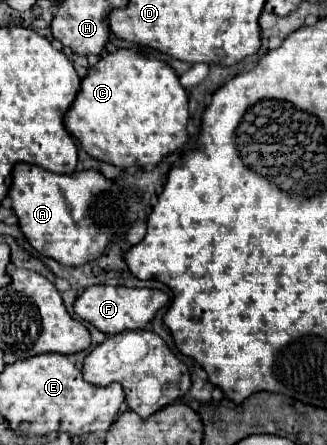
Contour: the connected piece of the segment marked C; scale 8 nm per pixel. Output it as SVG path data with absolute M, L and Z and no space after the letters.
M118 49L116 53L100 57L100 61L88 69L88 75L82 79L82 87L72 107L64 115L64 127L80 141L82 149L90 157L122 169L158 165L168 153L176 151L188 141L186 123L188 95L180 85L174 69L156 57L138 53L136 49Z

